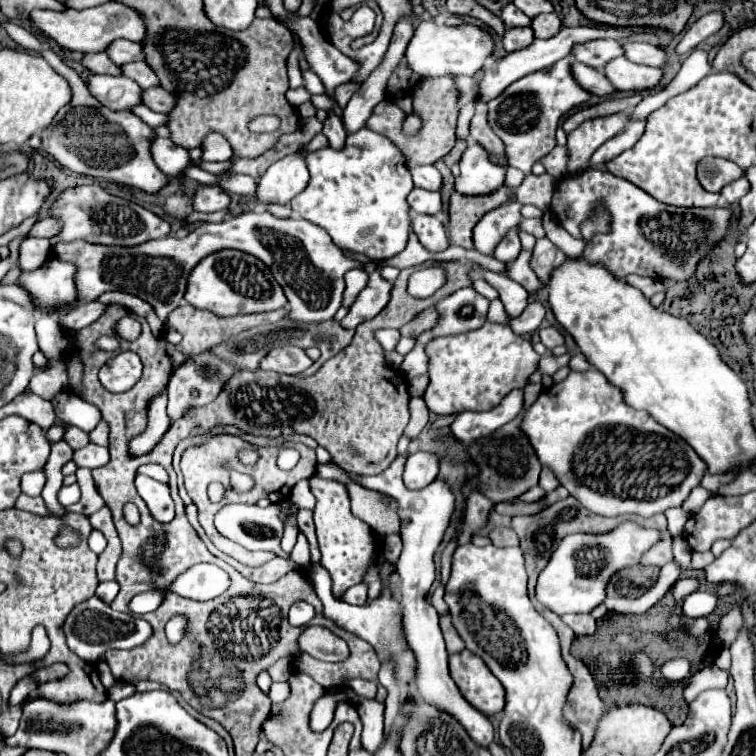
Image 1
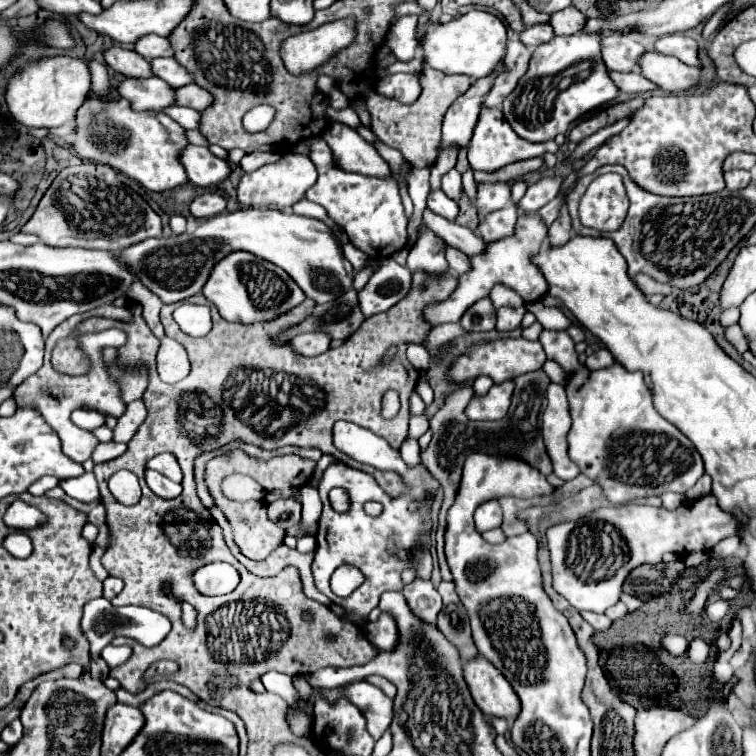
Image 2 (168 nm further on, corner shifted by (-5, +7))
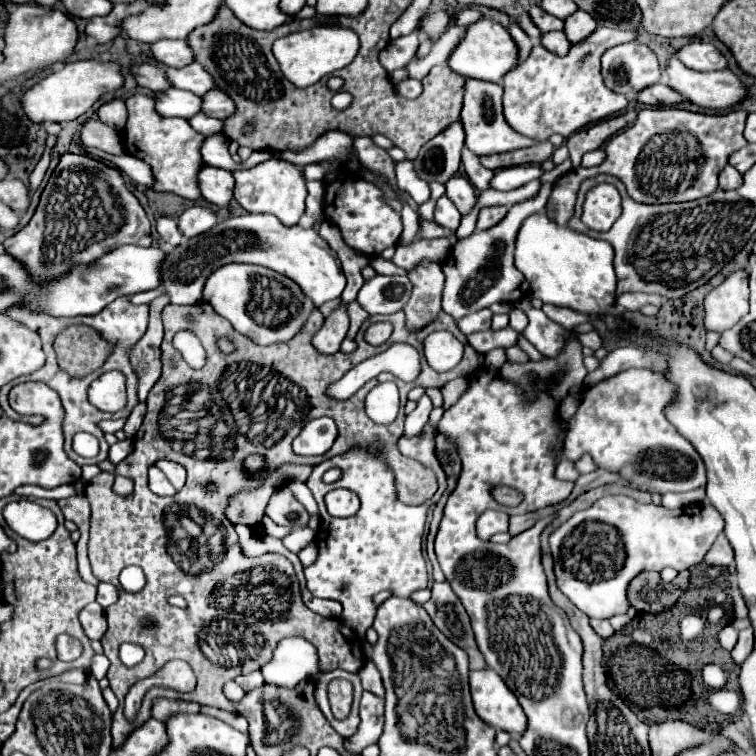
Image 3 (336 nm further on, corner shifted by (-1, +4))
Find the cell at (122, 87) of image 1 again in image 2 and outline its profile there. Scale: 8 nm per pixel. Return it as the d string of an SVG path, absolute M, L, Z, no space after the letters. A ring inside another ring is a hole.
M126 77L118 83L118 95L128 99L134 111L146 111L146 109L162 111L164 107L174 103L174 89L168 87L158 77L150 77L150 79Z

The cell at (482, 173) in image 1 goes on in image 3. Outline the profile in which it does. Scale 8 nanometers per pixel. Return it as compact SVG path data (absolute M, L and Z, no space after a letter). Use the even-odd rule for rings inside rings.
M466 78L464 84L464 106L462 106L462 126L466 132L466 146L478 156L486 154L498 154L498 152L508 152L508 150L518 150L532 146L534 140L518 134L516 130L510 128L502 114L502 86L494 82L482 82L476 78Z

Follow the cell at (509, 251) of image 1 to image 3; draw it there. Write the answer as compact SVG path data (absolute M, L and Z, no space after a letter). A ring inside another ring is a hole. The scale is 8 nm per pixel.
M488 206L488 208L482 208L480 214L478 214L476 230L486 230L486 228L498 224L504 218L506 210L508 210L508 206Z

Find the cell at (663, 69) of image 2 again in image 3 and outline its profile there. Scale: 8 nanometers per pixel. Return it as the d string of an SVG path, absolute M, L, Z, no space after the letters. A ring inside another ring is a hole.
M672 58L666 66L666 72L670 76L670 86L702 108L732 108L746 100L750 94L744 82L730 70L696 72L678 62L678 58Z

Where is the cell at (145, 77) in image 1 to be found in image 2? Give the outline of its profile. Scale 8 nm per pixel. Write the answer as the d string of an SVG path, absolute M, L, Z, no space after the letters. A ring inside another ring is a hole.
M156 57L150 61L150 67L152 67L152 75L170 83L170 87L174 89L192 83L192 75L182 65L178 65L176 59L172 57Z

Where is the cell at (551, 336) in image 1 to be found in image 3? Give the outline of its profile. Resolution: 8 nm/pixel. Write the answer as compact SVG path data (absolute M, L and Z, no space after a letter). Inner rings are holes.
M588 332L588 334L580 334L578 340L582 342L582 346L586 348L592 348L592 350L598 350L602 346L602 338L598 336L598 332Z

